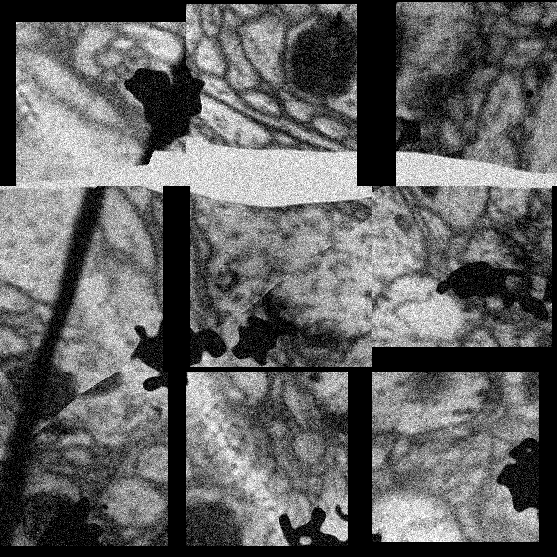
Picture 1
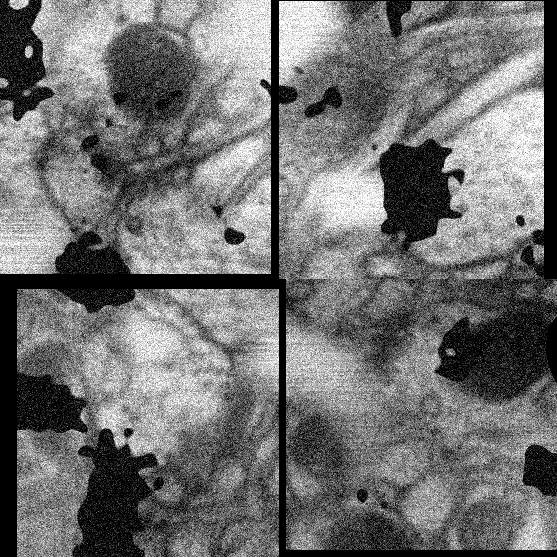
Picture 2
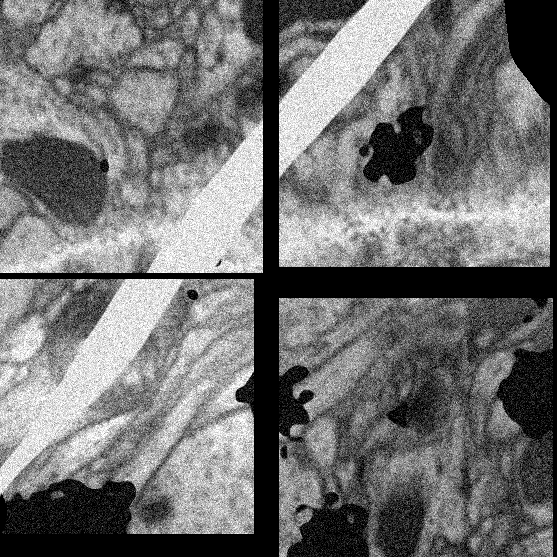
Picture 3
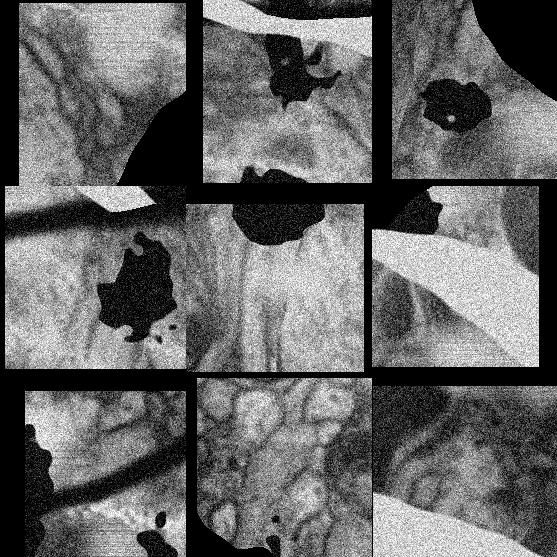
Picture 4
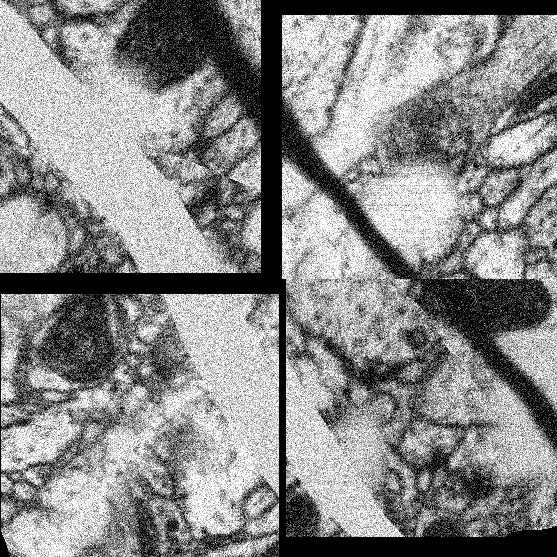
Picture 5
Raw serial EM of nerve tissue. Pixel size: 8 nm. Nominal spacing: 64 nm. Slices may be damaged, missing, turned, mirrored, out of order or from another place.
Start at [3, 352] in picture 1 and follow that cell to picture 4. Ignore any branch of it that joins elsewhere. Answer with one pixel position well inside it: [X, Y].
[111, 109]

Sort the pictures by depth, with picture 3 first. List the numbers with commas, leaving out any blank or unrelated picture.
3, 4, 5, 2, 1

